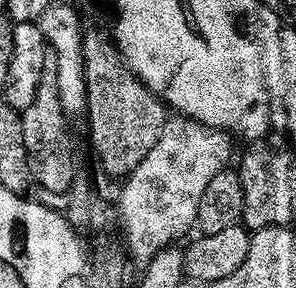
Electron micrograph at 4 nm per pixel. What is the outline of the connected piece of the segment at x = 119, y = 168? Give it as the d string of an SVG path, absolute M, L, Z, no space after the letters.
M85 30L82 37L82 61L86 73L86 120L92 151L100 167L108 175L127 177L142 162L142 157L154 149L158 133L169 119L165 100L148 88L128 67L128 62L116 47L116 40L107 30Z

